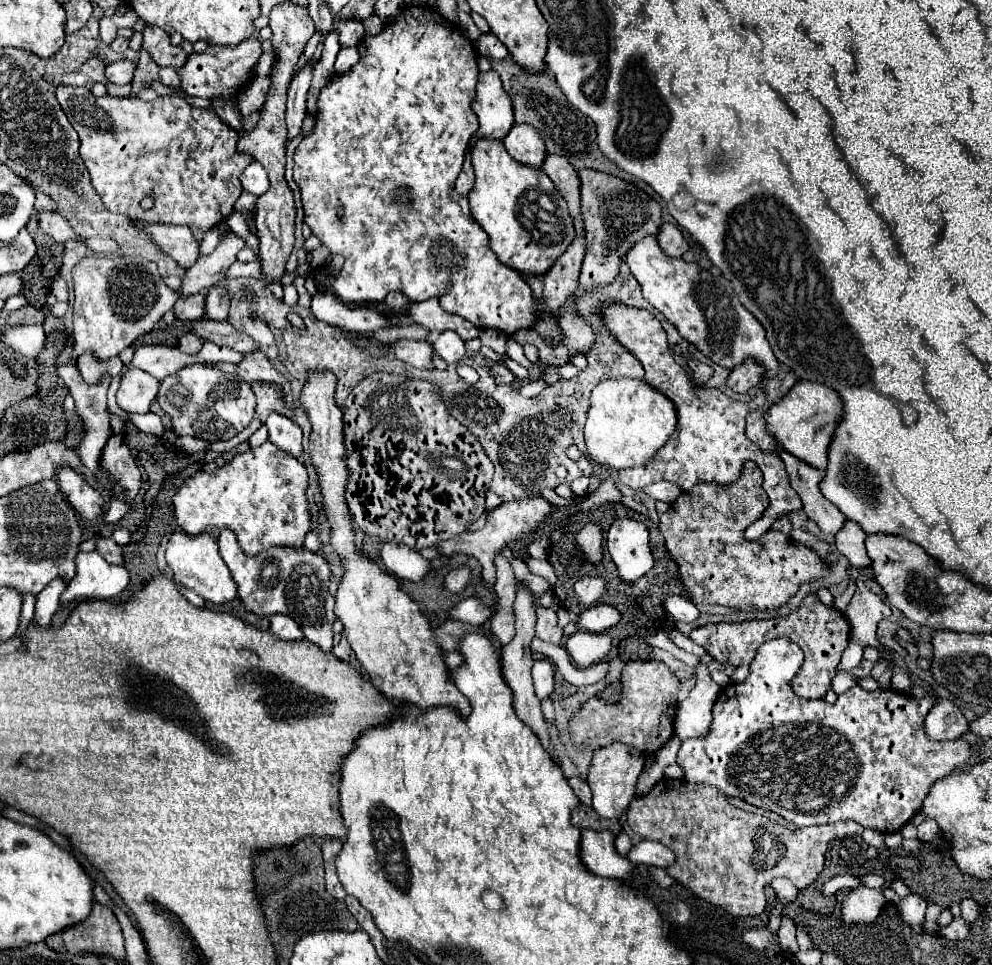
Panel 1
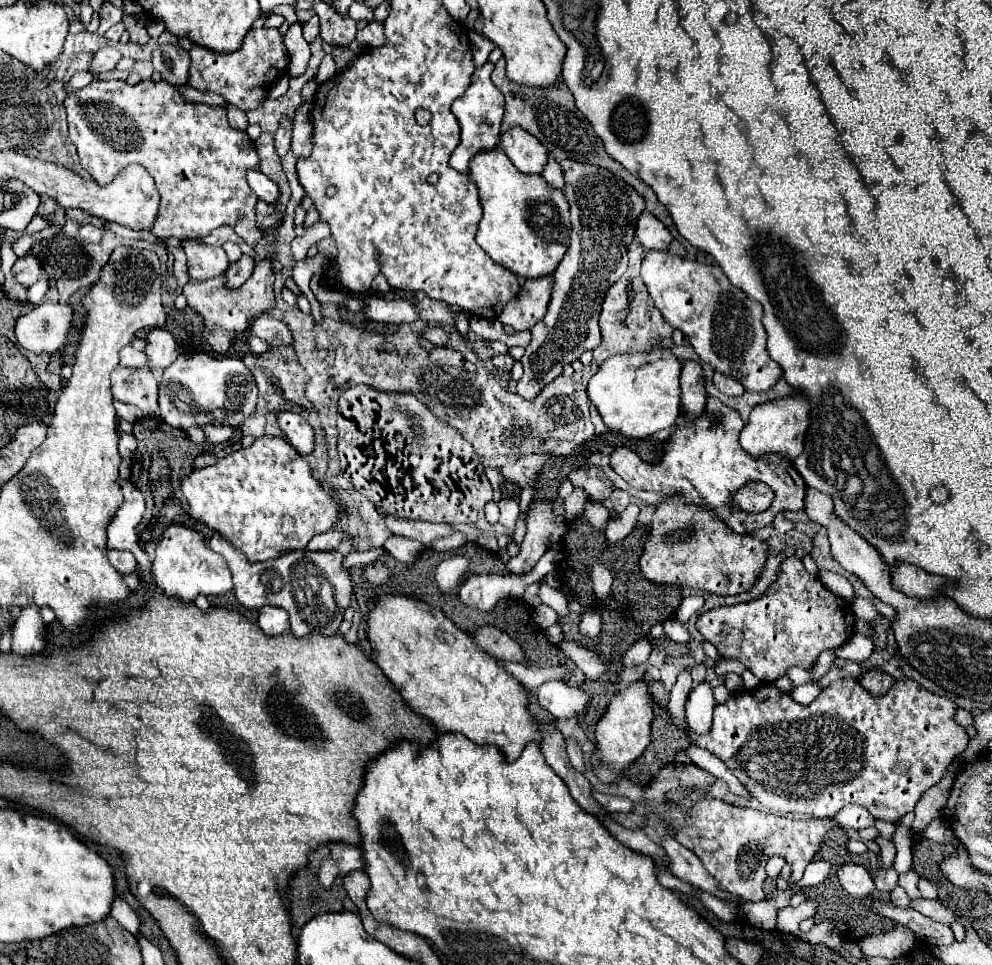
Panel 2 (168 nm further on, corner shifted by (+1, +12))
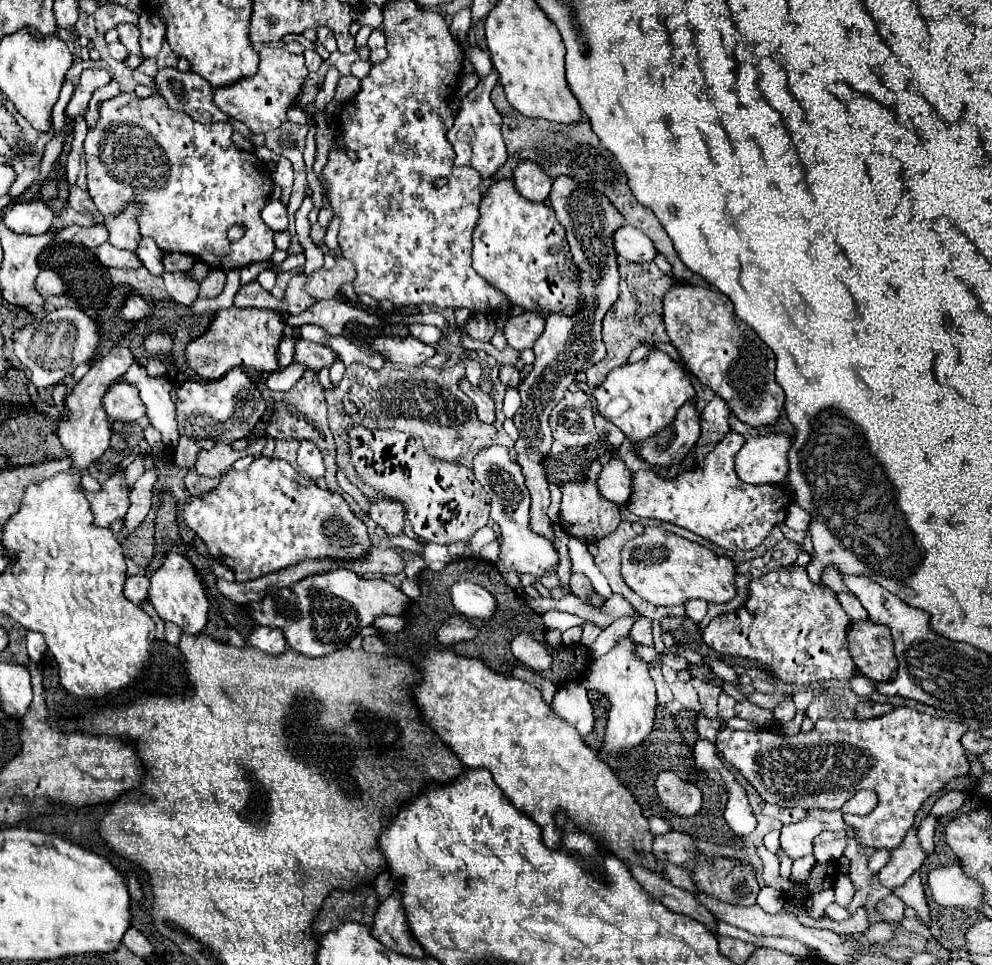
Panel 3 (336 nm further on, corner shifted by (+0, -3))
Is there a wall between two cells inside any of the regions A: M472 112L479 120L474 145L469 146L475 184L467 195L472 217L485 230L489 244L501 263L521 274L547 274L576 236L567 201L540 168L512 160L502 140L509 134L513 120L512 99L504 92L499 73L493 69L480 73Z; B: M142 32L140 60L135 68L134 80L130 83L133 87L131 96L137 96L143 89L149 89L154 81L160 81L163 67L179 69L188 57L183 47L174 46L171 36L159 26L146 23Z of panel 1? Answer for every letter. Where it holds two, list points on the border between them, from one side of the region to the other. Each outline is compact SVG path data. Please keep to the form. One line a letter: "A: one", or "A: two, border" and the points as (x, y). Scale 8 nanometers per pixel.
A: two, border (474, 139), (487, 137), (501, 140)
B: two, border (141, 50), (143, 49), (160, 69)

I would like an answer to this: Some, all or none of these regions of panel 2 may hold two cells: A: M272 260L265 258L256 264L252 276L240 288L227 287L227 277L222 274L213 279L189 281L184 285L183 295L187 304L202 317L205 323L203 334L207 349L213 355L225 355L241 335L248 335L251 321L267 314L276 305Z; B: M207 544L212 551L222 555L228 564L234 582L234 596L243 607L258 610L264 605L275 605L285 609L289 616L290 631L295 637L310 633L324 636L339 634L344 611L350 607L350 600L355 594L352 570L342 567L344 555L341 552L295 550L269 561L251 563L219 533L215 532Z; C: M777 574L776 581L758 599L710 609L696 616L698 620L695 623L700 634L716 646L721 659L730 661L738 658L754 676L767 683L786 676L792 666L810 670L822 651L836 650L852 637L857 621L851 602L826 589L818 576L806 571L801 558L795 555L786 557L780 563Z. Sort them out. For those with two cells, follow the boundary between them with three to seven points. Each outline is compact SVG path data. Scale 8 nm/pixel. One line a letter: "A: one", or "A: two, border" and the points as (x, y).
A: one
B: one
C: one

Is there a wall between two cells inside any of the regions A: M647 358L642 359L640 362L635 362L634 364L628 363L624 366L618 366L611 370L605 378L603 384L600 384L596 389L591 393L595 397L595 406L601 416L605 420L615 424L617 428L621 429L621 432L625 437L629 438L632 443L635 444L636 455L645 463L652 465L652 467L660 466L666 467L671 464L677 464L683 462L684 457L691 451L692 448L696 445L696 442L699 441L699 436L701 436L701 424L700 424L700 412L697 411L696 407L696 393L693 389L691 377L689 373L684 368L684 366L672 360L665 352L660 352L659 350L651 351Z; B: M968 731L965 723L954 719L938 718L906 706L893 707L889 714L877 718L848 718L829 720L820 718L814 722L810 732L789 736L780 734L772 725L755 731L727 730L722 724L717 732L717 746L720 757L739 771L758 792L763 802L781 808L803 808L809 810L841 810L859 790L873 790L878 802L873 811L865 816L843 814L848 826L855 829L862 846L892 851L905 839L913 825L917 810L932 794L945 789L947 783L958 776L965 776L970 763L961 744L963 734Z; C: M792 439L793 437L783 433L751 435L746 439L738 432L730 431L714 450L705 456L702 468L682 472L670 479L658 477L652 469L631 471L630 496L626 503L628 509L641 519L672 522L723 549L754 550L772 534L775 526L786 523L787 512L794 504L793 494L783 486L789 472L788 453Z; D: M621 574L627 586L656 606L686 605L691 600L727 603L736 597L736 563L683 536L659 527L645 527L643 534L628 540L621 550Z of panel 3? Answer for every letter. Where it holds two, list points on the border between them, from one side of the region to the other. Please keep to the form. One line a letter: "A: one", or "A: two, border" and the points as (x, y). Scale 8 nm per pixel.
A: two, border (695, 399), (688, 399), (678, 409), (670, 426), (663, 427), (655, 435), (635, 444)
B: one
C: two, border (745, 438), (742, 446), (734, 456), (735, 473), (747, 483), (778, 483), (782, 485)
D: one

